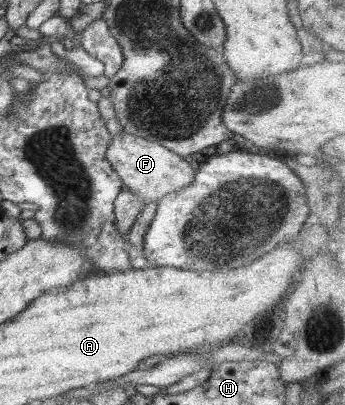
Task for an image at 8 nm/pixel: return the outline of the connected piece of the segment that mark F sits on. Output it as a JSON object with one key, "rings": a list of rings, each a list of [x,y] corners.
{"rings":[[[124,132],[113,136],[113,140],[107,148],[106,159],[119,174],[125,185],[124,189],[131,190],[137,197],[141,197],[144,203],[159,202],[165,195],[181,191],[193,183],[196,174],[196,170],[183,157],[173,151],[162,147],[159,143],[154,143],[152,140]]]}

